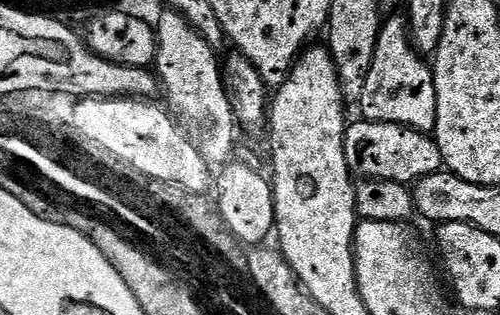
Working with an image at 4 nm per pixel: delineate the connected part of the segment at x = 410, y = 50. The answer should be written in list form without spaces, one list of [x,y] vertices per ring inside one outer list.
[[[390,16],[382,24],[381,34],[375,43],[375,59],[371,59],[371,71],[367,71],[367,79],[363,83],[360,116],[367,121],[403,125],[429,135],[437,122],[433,71],[430,62],[413,45],[408,20],[397,16]]]

